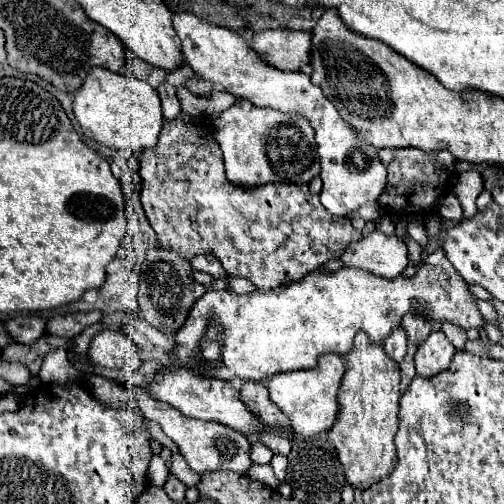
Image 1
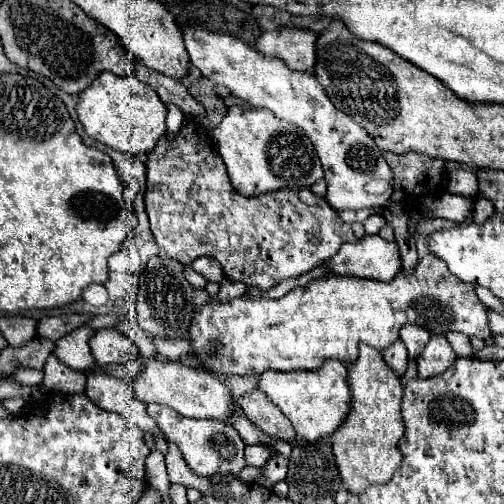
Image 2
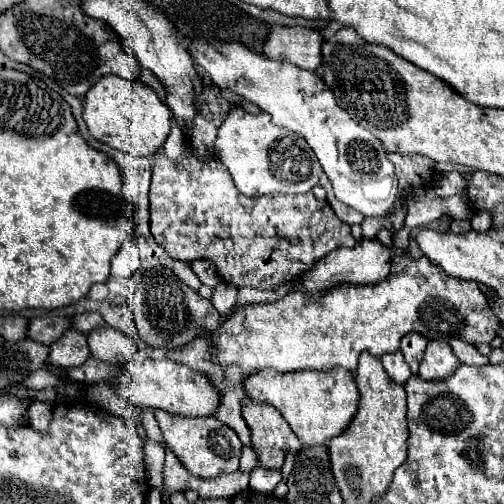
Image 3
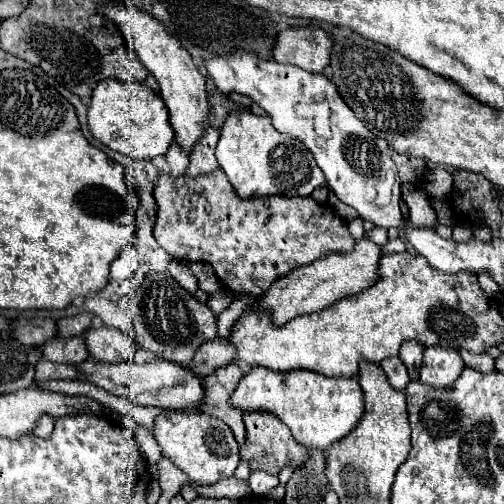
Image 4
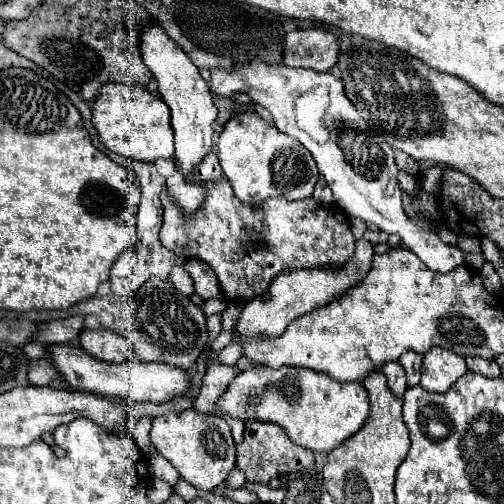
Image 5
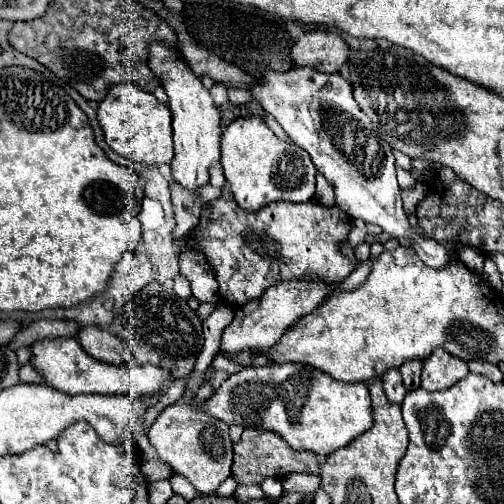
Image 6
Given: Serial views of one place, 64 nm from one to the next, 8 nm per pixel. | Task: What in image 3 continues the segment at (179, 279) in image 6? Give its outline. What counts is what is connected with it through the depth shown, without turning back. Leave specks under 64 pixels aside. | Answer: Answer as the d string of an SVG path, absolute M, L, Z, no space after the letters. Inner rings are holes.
M176 260L174 262L174 266L172 266L172 272L184 282L184 284L188 284L192 290L198 290L202 284L200 284L200 280L198 280L198 276L192 272L192 268L186 264L186 262L180 262L180 260Z

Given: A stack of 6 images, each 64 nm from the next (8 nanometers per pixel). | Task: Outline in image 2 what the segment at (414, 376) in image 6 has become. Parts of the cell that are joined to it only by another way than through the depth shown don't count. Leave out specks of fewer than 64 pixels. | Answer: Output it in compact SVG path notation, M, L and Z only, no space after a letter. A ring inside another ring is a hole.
M416 326L400 330L400 340L402 340L402 344L404 344L406 350L408 350L408 360L416 362L416 358L420 356L422 348L424 348L426 342L428 342L428 338L430 338L428 330L422 330L422 328L416 328Z

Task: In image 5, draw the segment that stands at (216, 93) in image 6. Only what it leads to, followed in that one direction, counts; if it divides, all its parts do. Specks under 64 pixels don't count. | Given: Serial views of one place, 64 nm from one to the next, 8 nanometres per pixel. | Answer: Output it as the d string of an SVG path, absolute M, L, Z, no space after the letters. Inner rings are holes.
M254 60L248 66L238 66L234 72L212 72L210 92L214 96L232 96L234 92L246 92L256 104L264 106L272 116L280 132L298 140L314 158L318 172L332 188L334 202L348 216L376 224L386 234L396 234L430 270L450 272L452 268L466 264L462 252L456 246L444 244L430 226L412 222L402 210L402 191L398 188L398 168L394 164L392 146L376 134L370 124L360 116L356 108L340 106L348 104L344 82L330 72L314 72L308 68L268 66Z

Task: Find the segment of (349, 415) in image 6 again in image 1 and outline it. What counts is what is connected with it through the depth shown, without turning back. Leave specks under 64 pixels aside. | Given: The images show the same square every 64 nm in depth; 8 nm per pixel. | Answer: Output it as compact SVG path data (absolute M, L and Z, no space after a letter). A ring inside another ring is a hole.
M322 356L318 368L314 370L294 370L282 372L268 378L266 388L270 392L270 400L278 404L278 408L290 418L292 430L304 438L314 438L320 432L328 432L338 418L338 394L340 380L344 376L344 362L340 356Z

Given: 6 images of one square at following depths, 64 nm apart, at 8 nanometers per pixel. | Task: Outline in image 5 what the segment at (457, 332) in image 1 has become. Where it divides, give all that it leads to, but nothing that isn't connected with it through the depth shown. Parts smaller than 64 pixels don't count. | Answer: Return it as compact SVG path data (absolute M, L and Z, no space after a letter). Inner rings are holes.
M466 358L466 364L468 364L468 370L476 372L476 374L482 374L482 376L488 376L488 378L498 378L500 376L500 368L494 360L484 360L484 358Z

